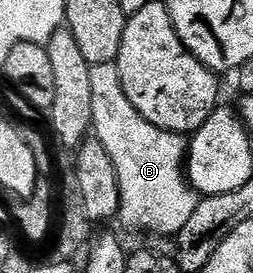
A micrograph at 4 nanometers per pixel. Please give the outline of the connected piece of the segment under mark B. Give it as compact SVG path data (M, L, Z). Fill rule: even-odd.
M100 63L99 65L90 66L90 74L92 75L92 119L94 120L92 126L93 136L100 139L100 143L104 143L104 151L108 151L108 155L112 159L112 163L116 167L116 175L120 183L120 199L122 205L118 208L118 217L130 229L135 229L138 233L155 233L158 237L170 237L170 239L177 238L178 233L184 227L184 223L188 223L188 218L191 217L192 211L196 211L200 197L195 192L193 186L187 180L187 174L184 172L184 166L187 158L188 141L183 134L169 133L160 127L156 127L152 123L148 123L134 107L132 103L128 103L128 97L124 95L124 89L120 87L120 71L115 63Z

